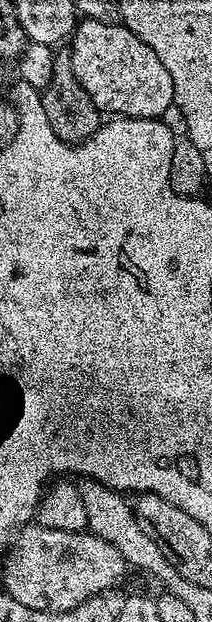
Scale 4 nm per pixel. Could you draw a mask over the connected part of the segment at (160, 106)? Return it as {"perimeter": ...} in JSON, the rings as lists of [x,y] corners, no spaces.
{"perimeter":[[[79,20],[68,48],[72,71],[103,114],[158,119],[174,104],[172,75],[168,75],[164,63],[160,63],[160,55],[125,25],[114,21]]]}

